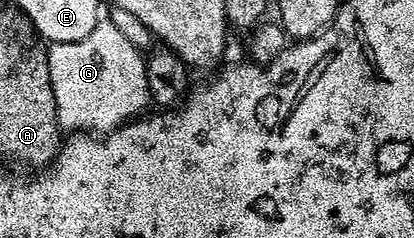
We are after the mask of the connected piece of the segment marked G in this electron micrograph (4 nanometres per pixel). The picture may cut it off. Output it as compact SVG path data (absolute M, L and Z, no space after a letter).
M100 21L84 41L51 43L46 52L56 97L58 126L66 133L109 133L141 116L151 102L146 59L109 21Z

